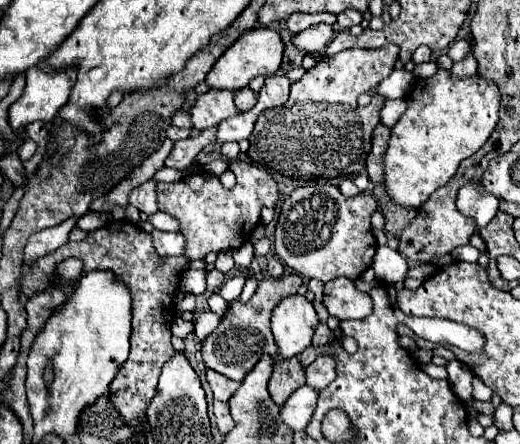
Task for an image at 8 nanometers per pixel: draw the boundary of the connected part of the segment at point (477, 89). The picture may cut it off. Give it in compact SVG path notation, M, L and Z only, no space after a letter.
M439 69L429 79L417 79L413 85L413 91L409 95L409 107L397 121L397 125L391 129L391 139L387 145L387 151L383 155L385 165L385 191L389 199L403 207L421 207L433 191L443 187L459 169L459 163L467 157L471 157L475 151L483 147L483 143L489 139L497 125L497 113L499 113L499 89L495 83L481 79L479 75L471 79L457 79L453 81L449 77L449 71Z

